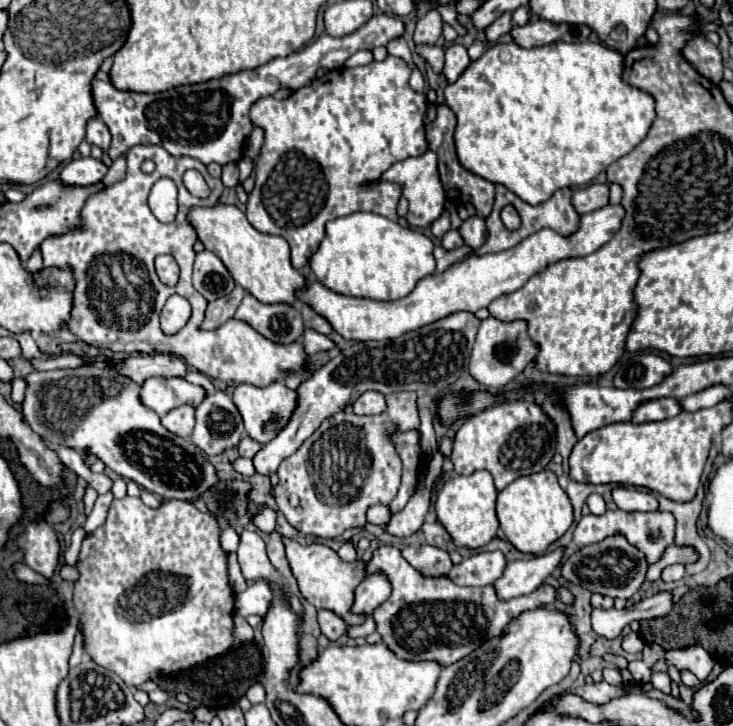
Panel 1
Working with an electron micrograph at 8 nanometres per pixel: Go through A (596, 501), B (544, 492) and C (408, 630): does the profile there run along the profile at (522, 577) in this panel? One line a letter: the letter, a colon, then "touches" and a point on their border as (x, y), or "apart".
A: apart
B: touches (539, 554)
C: touches (516, 596)

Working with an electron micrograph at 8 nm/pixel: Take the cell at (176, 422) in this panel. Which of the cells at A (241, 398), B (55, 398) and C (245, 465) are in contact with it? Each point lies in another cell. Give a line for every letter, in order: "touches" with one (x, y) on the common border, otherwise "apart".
A: apart
B: touches (171, 431)
C: apart

